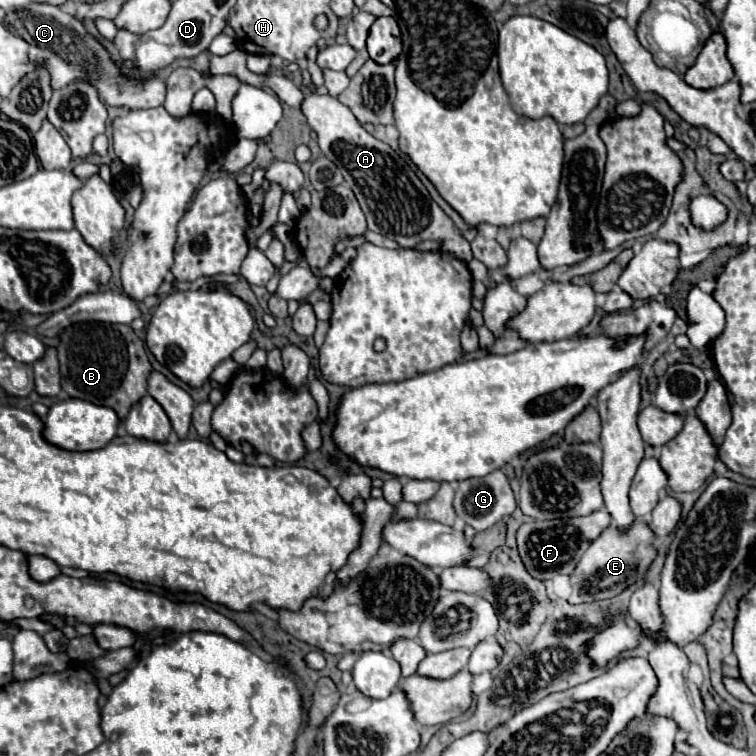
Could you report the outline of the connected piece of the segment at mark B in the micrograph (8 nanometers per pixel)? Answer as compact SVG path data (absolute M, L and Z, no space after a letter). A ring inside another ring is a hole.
M97 321L69 325L59 335L57 351L61 365L61 389L69 397L107 405L115 409L119 417L125 417L131 405L147 393L151 363L147 359L143 341L129 325L111 325Z

